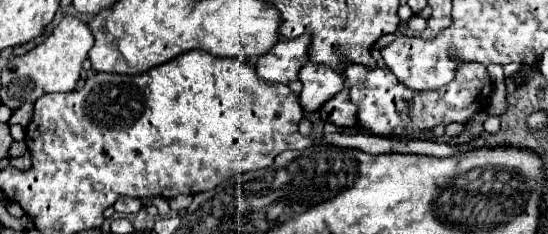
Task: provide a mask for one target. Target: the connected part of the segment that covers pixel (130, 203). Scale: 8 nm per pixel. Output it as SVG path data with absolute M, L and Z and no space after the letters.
M120 197L120 201L114 203L114 209L118 213L136 213L140 211L140 207L142 207L142 201L136 197Z

